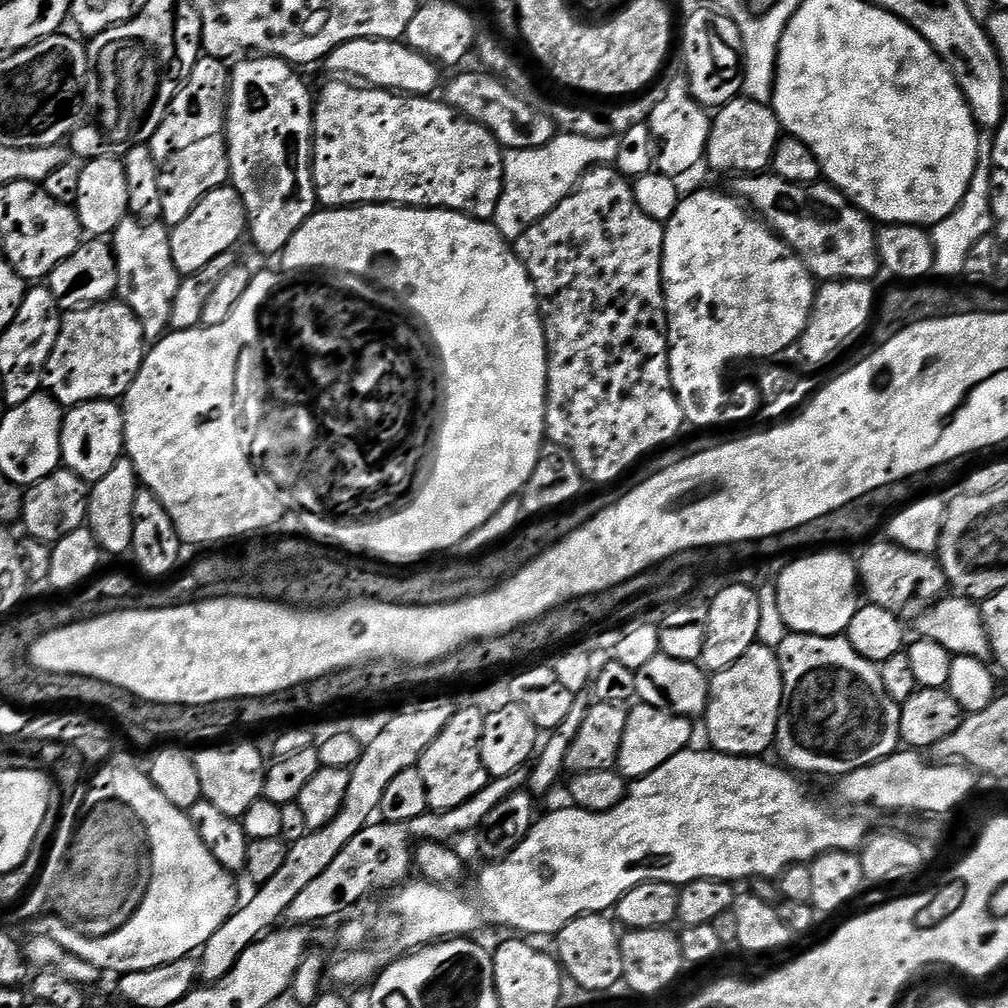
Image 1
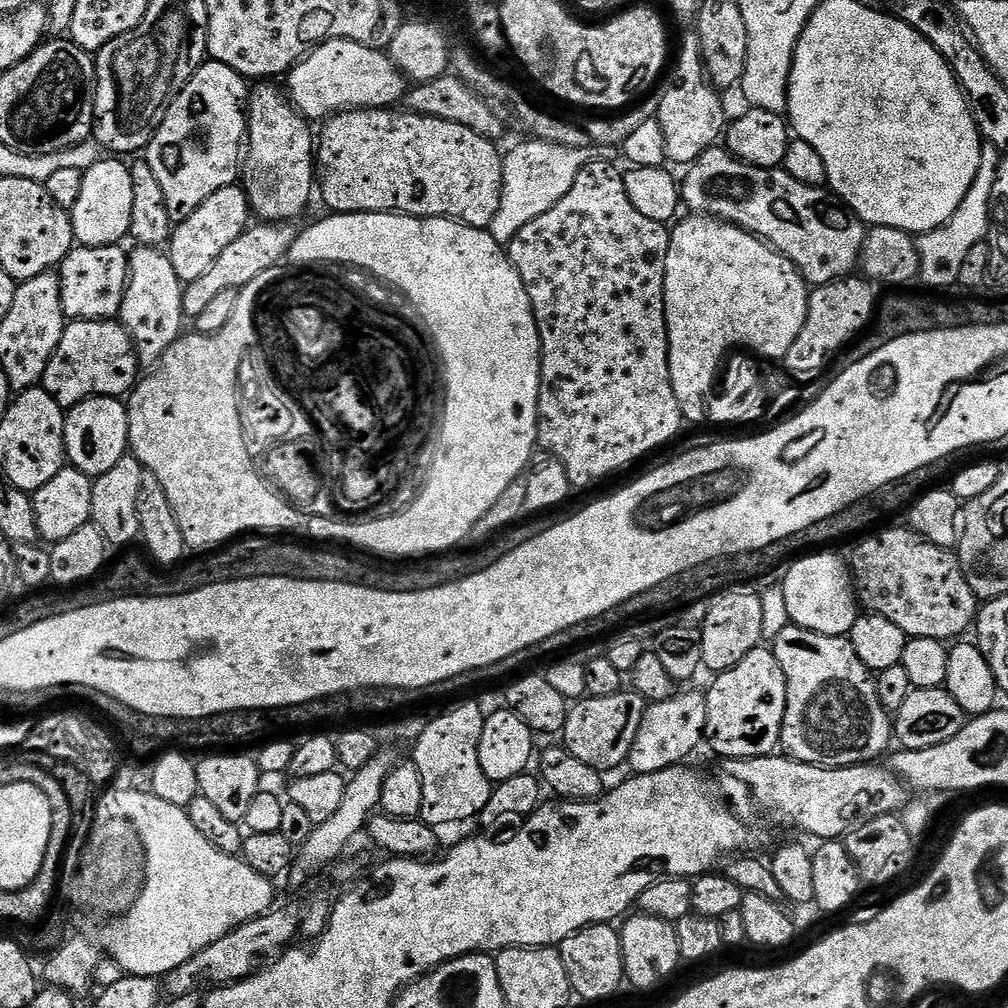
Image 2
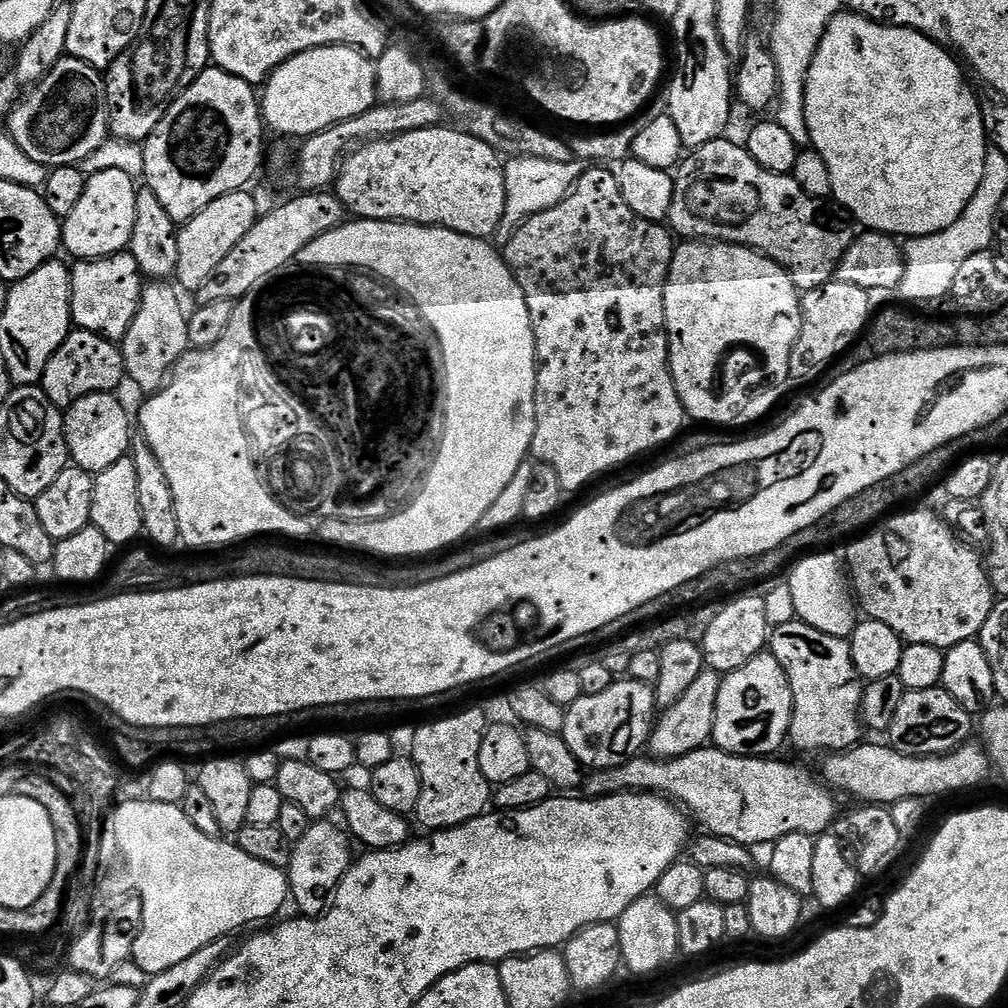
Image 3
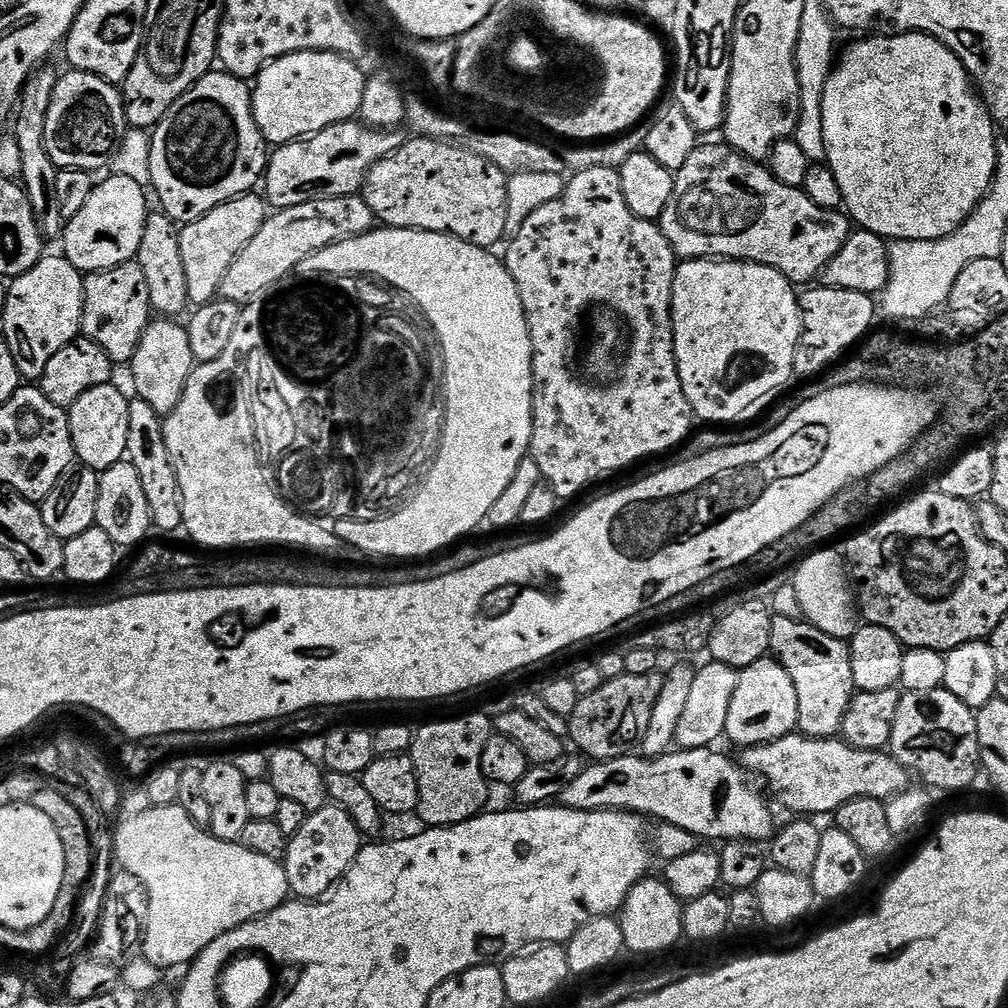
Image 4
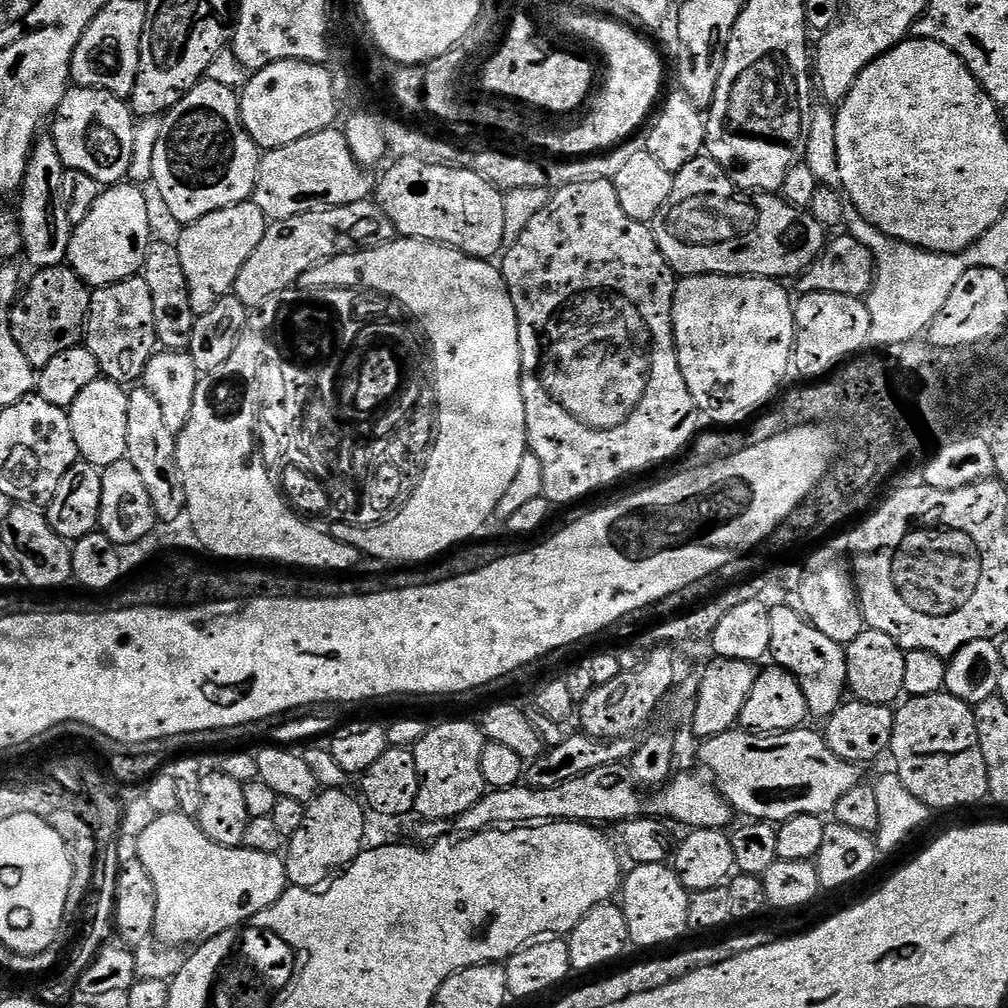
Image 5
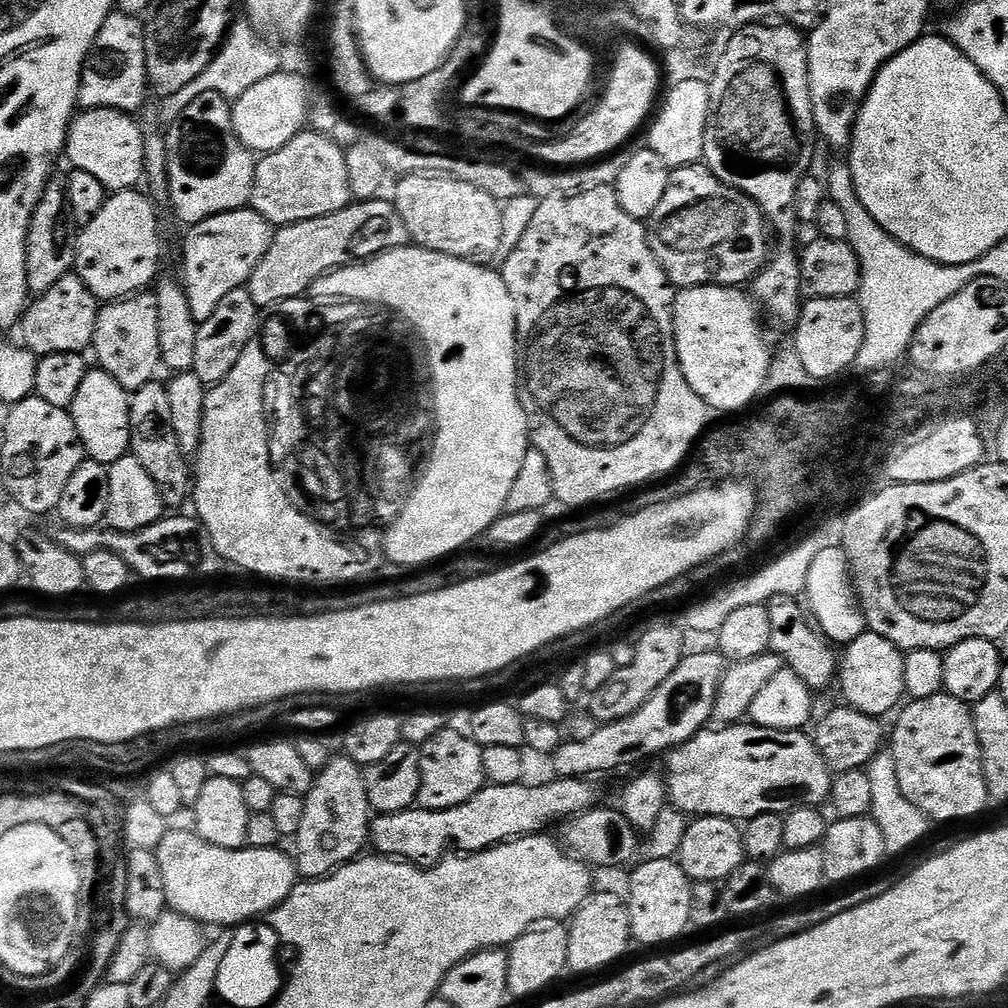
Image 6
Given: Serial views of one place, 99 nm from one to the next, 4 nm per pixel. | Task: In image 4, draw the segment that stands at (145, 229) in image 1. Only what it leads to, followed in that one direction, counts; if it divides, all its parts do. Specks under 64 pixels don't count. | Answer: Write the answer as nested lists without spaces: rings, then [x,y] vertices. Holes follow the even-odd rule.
[[[172,318],[153,319],[142,334],[130,365],[132,384],[136,387],[135,395],[142,402],[150,402],[161,418],[169,416],[182,398],[193,367],[187,327]]]

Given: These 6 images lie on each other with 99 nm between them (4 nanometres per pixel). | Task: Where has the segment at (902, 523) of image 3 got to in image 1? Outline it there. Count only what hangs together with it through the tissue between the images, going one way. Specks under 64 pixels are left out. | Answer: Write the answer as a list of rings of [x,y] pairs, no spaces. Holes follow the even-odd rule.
[[[891,542],[883,543],[869,543],[869,548],[858,556],[858,580],[863,595],[867,603],[882,606],[882,610],[890,610],[895,616],[915,618],[945,595],[948,579],[940,568],[939,559],[923,552],[911,552]]]

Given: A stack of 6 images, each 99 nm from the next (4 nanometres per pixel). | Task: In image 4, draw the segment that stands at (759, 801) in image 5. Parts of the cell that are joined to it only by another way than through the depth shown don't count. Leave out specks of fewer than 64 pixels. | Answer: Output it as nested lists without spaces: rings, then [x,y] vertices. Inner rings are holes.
[[[793,734],[769,744],[743,749],[742,755],[743,767],[753,777],[761,776],[768,783],[770,796],[772,791],[771,799],[789,808],[792,814],[834,814],[854,798],[874,798],[887,802],[910,786],[908,769],[887,751],[858,750],[840,738],[811,740],[809,736]]]

